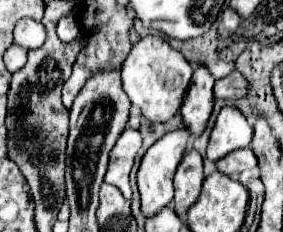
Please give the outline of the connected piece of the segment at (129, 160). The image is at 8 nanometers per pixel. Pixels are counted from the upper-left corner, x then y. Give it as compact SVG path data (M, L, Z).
M127 127L121 137L115 143L115 149L109 157L109 169L105 175L105 183L115 185L127 201L131 201L131 187L129 187L129 171L133 167L135 155L141 147L141 135L139 131L133 131Z

